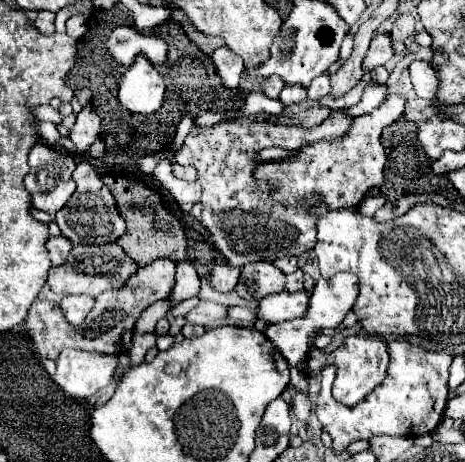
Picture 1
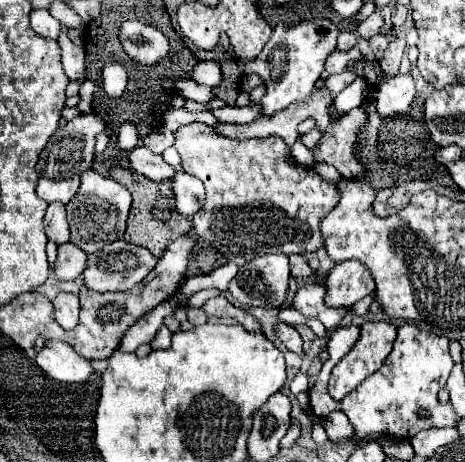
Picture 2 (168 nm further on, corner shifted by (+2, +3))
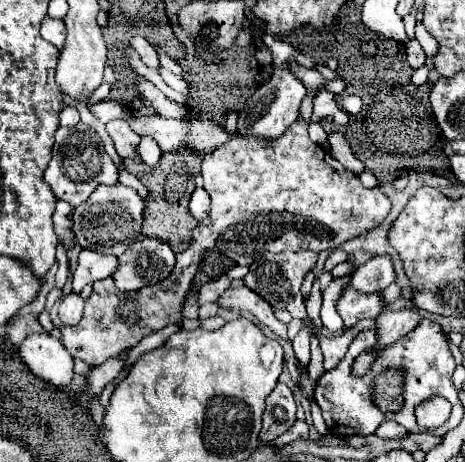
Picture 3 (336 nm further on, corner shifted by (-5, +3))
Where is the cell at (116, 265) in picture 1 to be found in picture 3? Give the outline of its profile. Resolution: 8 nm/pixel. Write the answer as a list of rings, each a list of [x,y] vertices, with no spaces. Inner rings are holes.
[[[140,237],[118,257],[118,261],[116,273],[112,273],[114,285],[120,291],[138,291],[166,279],[174,267],[176,255],[164,241]]]

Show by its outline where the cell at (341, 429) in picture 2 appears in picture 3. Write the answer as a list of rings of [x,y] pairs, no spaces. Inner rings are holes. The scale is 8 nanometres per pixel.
[[[386,421],[386,423],[382,423],[382,425],[378,427],[376,435],[378,435],[380,439],[402,439],[402,437],[406,437],[406,429],[400,427],[400,425],[394,423],[394,421]]]

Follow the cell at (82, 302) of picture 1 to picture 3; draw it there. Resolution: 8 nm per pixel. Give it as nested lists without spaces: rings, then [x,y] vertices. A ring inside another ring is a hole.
[[[76,293],[66,295],[58,309],[60,321],[64,325],[76,325],[82,319],[82,309],[84,309],[84,299],[80,295],[76,295]]]

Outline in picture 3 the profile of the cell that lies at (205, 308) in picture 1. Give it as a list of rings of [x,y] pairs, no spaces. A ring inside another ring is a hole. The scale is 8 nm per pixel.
[[[248,287],[226,289],[226,291],[220,295],[220,301],[216,301],[216,303],[218,303],[218,307],[222,307],[222,309],[248,311],[248,313],[252,313],[262,325],[266,325],[266,327],[270,327],[272,331],[276,331],[276,335],[286,337],[286,325],[280,323],[280,321],[274,317],[272,307],[270,307],[262,297],[258,297],[256,293],[252,293],[252,289],[248,289]]]

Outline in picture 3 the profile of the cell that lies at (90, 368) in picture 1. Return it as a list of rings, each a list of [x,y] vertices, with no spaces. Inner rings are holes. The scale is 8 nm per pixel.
[[[48,333],[26,337],[26,341],[20,345],[20,357],[34,375],[58,387],[70,385],[76,377],[72,355]]]

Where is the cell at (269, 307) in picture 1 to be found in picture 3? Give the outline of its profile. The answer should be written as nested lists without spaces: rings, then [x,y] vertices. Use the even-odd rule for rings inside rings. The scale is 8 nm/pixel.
[[[346,285],[342,289],[342,295],[336,303],[336,311],[342,317],[342,321],[346,327],[356,325],[360,319],[376,319],[382,311],[384,303],[380,293],[358,293],[356,289],[352,289],[350,285]]]

